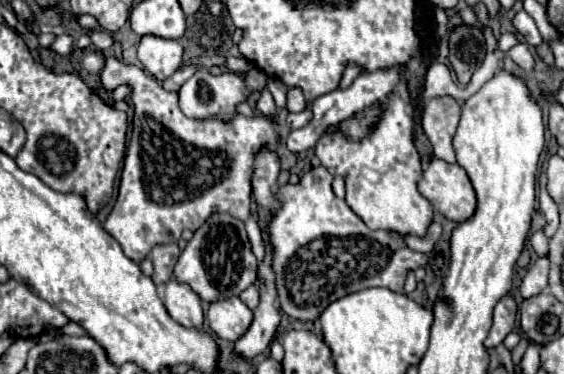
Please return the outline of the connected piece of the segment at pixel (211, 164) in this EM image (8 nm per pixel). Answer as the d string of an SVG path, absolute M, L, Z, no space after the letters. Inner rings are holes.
M115 56L105 58L105 66L101 70L101 84L105 90L115 90L117 86L127 84L131 88L129 96L135 108L133 136L123 162L119 196L111 214L103 222L103 228L121 244L123 252L133 262L141 262L151 252L153 246L179 242L181 232L187 228L187 222L189 230L195 232L213 212L229 212L247 224L249 238L253 240L251 242L253 254L257 256L257 260L263 260L261 232L257 226L257 218L251 214L251 172L253 172L251 166L257 150L261 150L263 144L271 142L273 148L277 146L277 134L273 124L263 116L243 116L243 114L235 114L227 122L221 120L219 116L209 116L203 120L187 118L179 108L177 92L167 92L159 84L159 80L149 76L145 70L133 64L125 64Z

